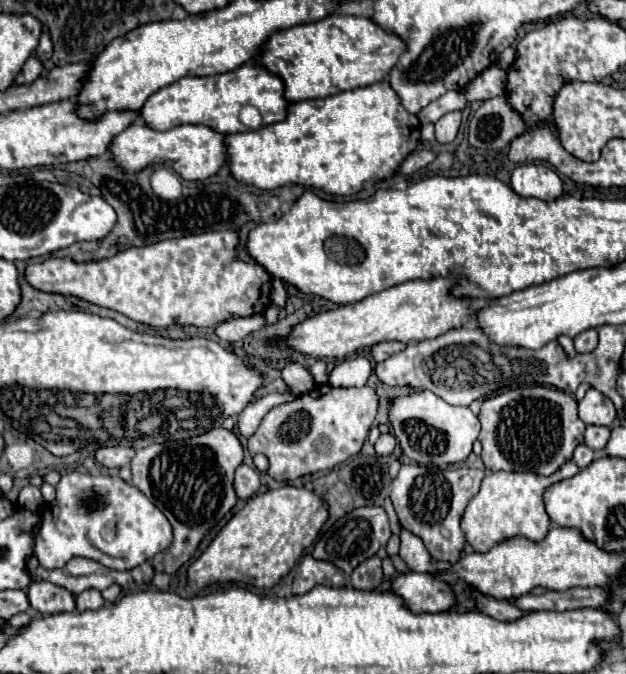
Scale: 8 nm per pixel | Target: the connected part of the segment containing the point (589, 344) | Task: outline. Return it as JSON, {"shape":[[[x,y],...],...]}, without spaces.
{"shape":[[[589,328],[575,338],[577,352],[591,352],[595,346],[597,346],[597,330],[595,328]]]}

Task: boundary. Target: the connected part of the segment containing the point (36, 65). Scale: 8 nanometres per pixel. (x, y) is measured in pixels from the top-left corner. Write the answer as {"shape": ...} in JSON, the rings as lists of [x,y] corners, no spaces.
{"shape":[[[31,56],[27,62],[25,62],[25,66],[21,68],[21,72],[19,72],[19,76],[15,78],[15,84],[33,84],[33,80],[37,80],[37,76],[41,74],[41,62],[35,58],[35,56]]]}

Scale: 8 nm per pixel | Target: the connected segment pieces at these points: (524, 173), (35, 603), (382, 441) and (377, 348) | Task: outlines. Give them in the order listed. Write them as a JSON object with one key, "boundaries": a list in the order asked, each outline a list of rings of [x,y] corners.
{"boundaries":[[[[521,164],[511,176],[511,188],[519,196],[555,200],[563,194],[563,182],[553,168],[543,164]]],[[[33,582],[27,590],[27,596],[29,596],[31,608],[41,614],[73,612],[77,608],[75,594],[51,582]]],[[[381,434],[381,438],[375,442],[375,452],[379,456],[391,456],[395,446],[397,446],[397,440],[393,434]]],[[[379,342],[375,346],[371,346],[371,354],[373,354],[373,360],[375,362],[383,362],[387,360],[391,354],[403,350],[405,344],[403,342]]]]}

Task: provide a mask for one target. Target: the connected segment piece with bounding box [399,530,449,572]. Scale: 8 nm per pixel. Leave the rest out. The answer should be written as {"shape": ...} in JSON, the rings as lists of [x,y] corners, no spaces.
{"shape":[[[407,530],[401,532],[401,552],[399,552],[399,556],[407,562],[407,566],[409,566],[413,572],[443,570],[443,568],[449,566],[449,564],[445,564],[445,562],[435,560],[435,558],[427,552],[427,548],[423,546],[423,542],[421,542],[415,534],[411,534],[411,532],[407,532]]]}

